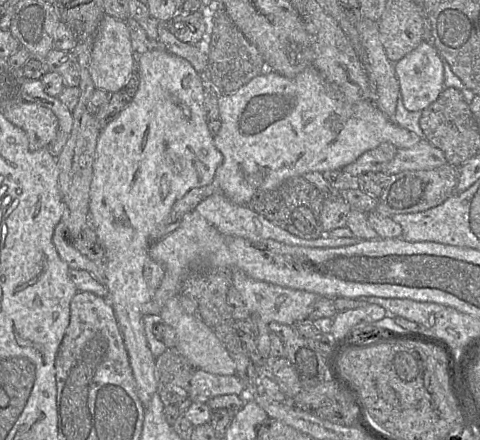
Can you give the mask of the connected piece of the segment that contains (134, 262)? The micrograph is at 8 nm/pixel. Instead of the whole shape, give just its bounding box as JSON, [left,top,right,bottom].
[89,47,223,407]

